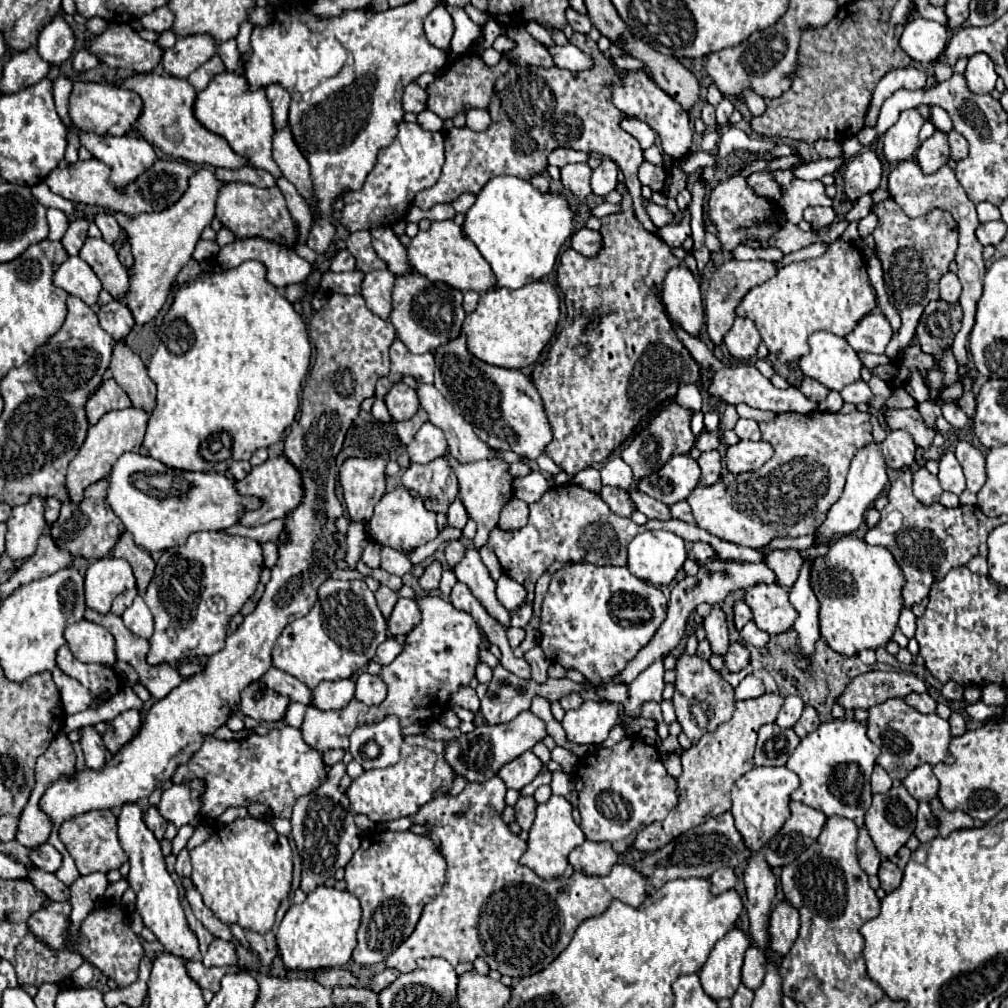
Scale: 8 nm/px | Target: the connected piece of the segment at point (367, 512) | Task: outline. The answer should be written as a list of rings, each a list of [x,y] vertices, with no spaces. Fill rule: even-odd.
[[[346,459],[340,467],[340,485],[344,491],[350,521],[370,521],[376,503],[386,489],[386,461],[376,459]]]

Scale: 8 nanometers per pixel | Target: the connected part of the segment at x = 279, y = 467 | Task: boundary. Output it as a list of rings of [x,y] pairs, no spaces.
[[[274,457],[268,459],[266,463],[254,467],[242,481],[236,481],[236,489],[240,495],[246,497],[258,497],[262,501],[262,505],[254,511],[244,511],[240,517],[240,525],[244,527],[256,527],[256,525],[264,525],[272,519],[280,519],[284,517],[288,511],[296,509],[302,501],[302,487],[300,487],[300,473],[298,469],[284,457]]]

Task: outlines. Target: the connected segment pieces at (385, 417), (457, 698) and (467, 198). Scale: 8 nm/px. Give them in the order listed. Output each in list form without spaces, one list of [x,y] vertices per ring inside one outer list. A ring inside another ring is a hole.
[[[376,399],[374,407],[372,407],[372,415],[374,415],[378,421],[382,421],[382,423],[390,423],[390,421],[392,421],[392,417],[390,417],[390,413],[388,413],[388,409],[386,409],[386,403],[384,403],[382,399]]]
[[[464,687],[458,693],[454,693],[450,697],[450,703],[460,705],[460,707],[472,711],[472,713],[476,713],[480,709],[480,699],[478,699],[478,695],[476,695],[476,691],[472,687]]]
[[[462,193],[462,195],[452,203],[452,207],[454,207],[458,213],[466,213],[466,211],[474,205],[474,201],[476,201],[476,195],[472,195],[472,193]]]

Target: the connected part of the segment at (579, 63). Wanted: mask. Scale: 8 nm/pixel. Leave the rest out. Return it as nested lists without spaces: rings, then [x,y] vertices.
[[[554,45],[554,47],[548,47],[548,49],[554,57],[556,67],[562,67],[562,69],[568,69],[568,71],[582,71],[582,69],[592,69],[594,67],[592,57],[582,53],[574,45],[564,45],[564,47]]]

